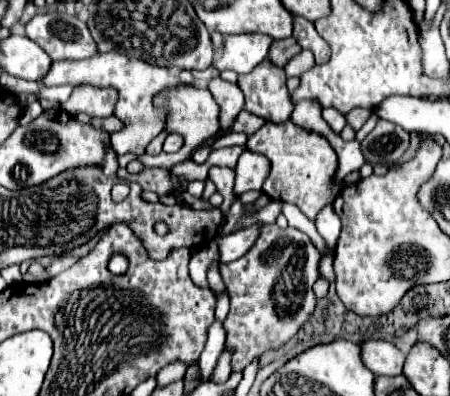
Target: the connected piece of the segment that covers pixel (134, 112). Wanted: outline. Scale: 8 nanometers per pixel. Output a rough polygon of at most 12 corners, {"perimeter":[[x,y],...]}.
{"perimeter":[[106,52],[52,62],[44,86],[114,86],[118,154],[144,154],[166,126],[154,96],[180,84],[168,68]]}

